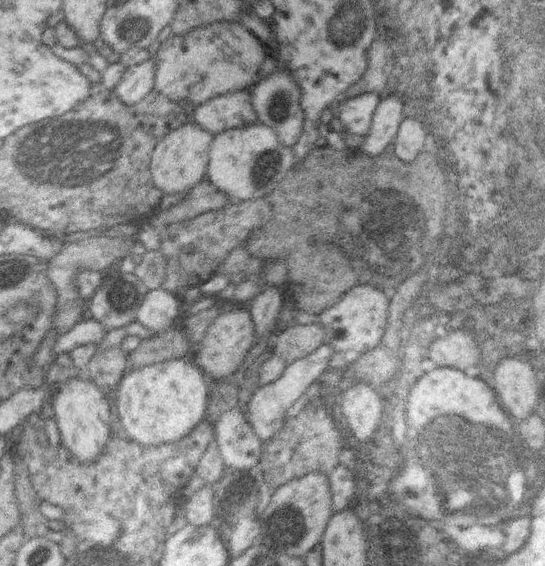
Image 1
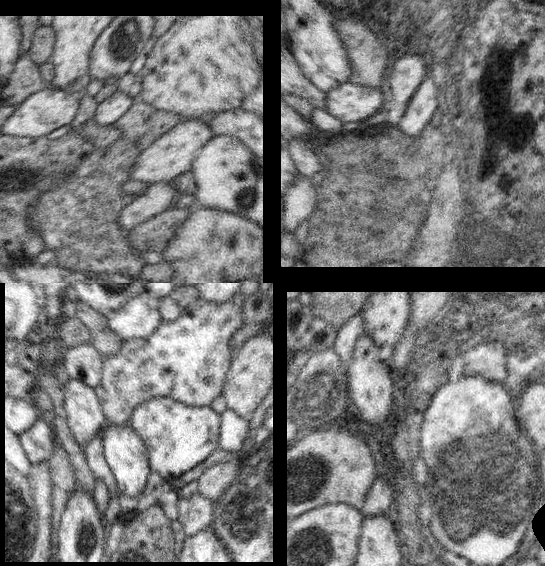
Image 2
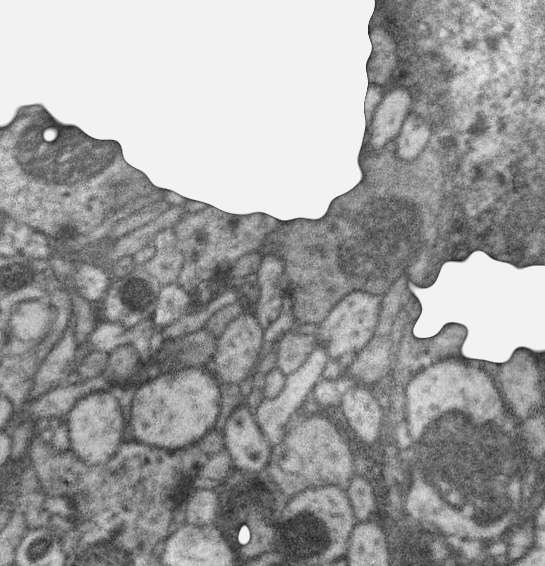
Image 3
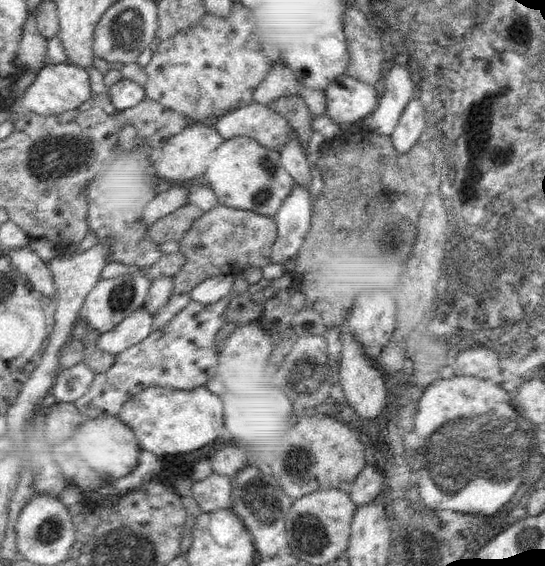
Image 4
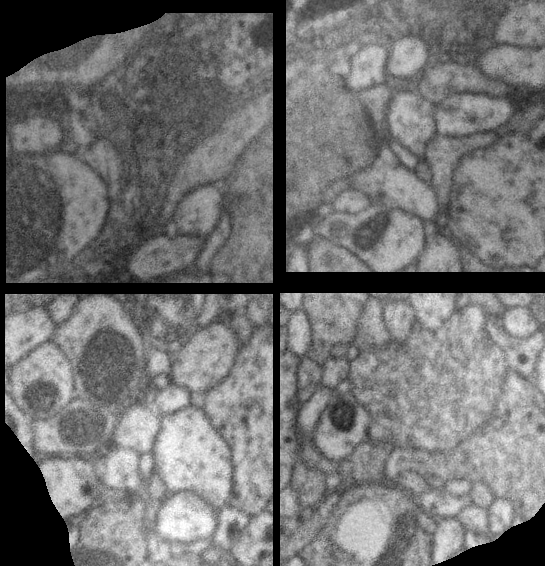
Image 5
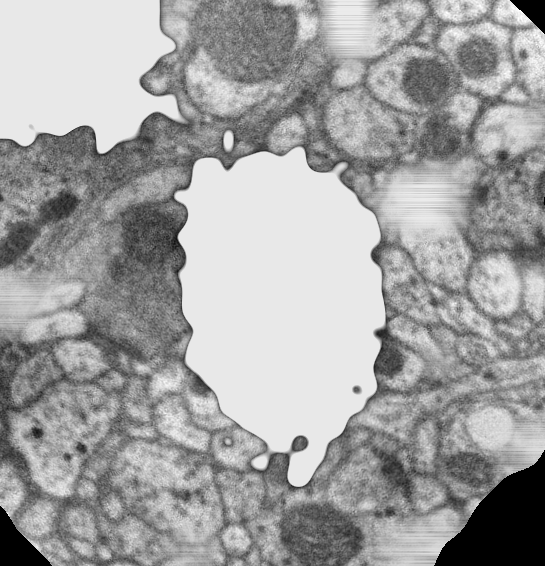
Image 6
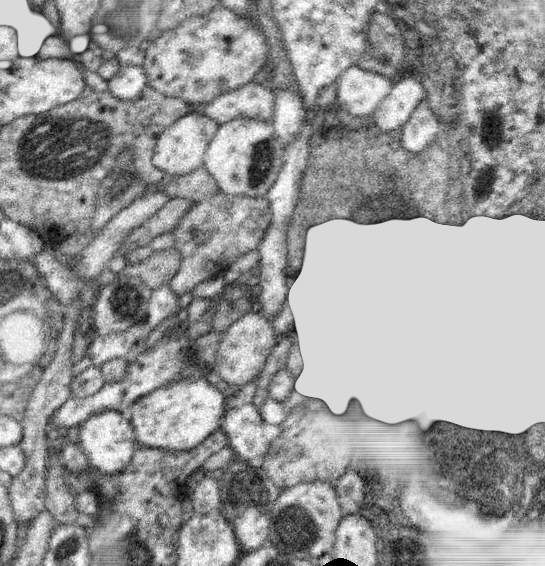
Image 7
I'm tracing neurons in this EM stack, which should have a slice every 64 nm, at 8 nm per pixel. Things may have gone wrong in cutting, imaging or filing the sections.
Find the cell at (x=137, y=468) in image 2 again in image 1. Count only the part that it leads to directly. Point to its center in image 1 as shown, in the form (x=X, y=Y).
(x=83, y=414)

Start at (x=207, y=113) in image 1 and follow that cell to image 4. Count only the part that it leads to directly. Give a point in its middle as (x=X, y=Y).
(x=260, y=122)

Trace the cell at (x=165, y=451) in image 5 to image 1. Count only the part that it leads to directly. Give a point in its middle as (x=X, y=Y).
(x=161, y=404)

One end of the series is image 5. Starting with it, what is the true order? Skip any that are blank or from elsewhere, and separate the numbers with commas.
5, 2, 4, 6, 7, 3, 1

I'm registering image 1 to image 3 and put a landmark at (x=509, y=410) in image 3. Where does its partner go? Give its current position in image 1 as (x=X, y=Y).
(x=508, y=415)

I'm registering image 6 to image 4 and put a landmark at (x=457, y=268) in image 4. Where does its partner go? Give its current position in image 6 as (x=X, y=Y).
(x=120, y=167)

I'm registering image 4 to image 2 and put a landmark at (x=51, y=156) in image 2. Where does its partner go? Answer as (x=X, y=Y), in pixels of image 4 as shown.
(x=80, y=134)

